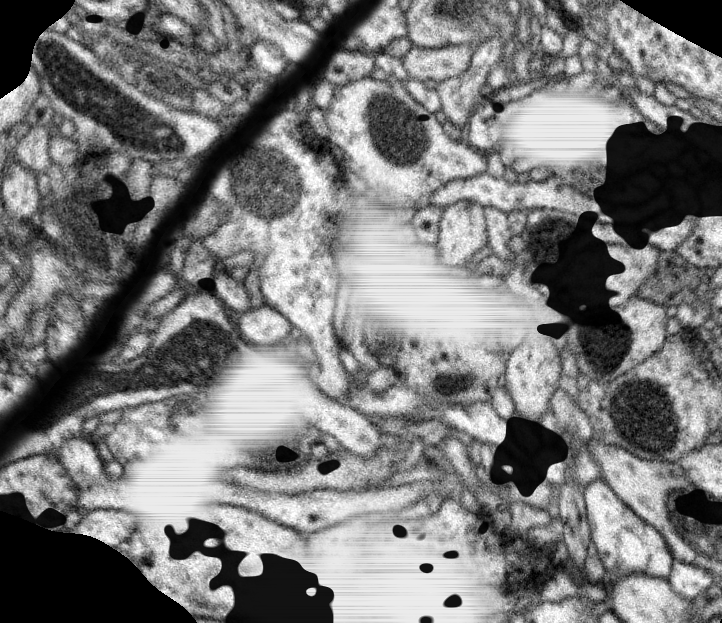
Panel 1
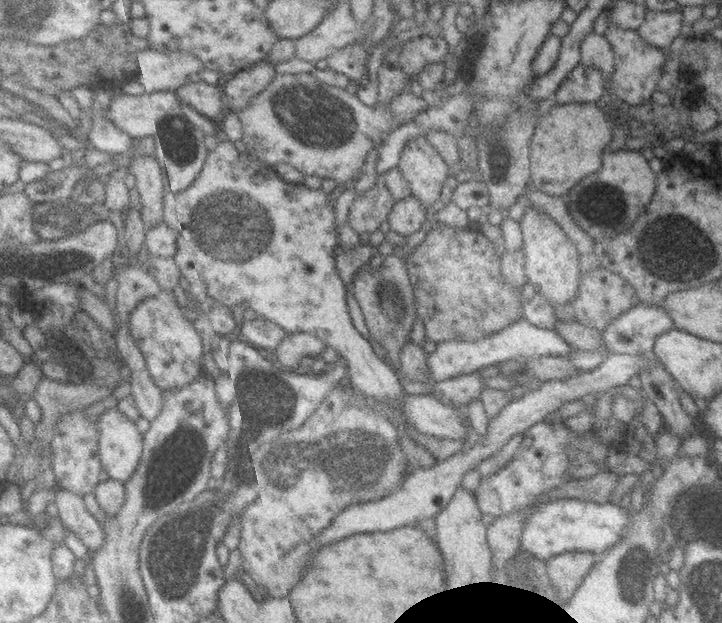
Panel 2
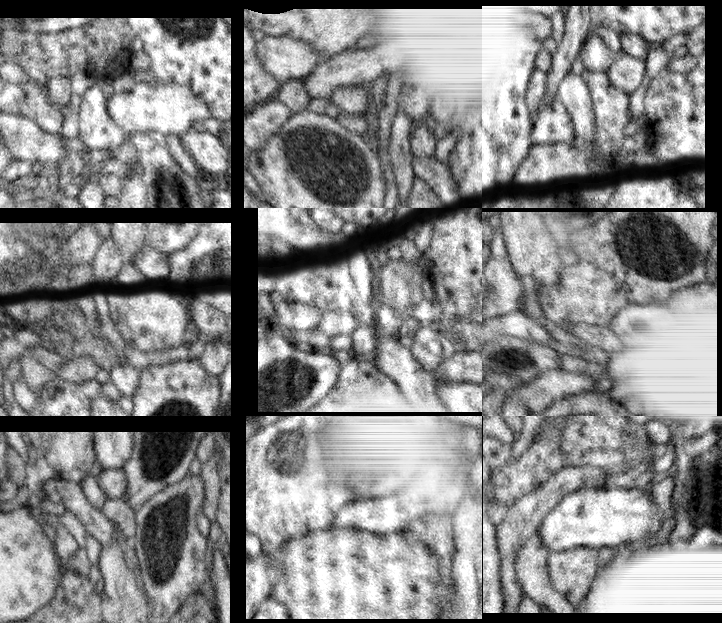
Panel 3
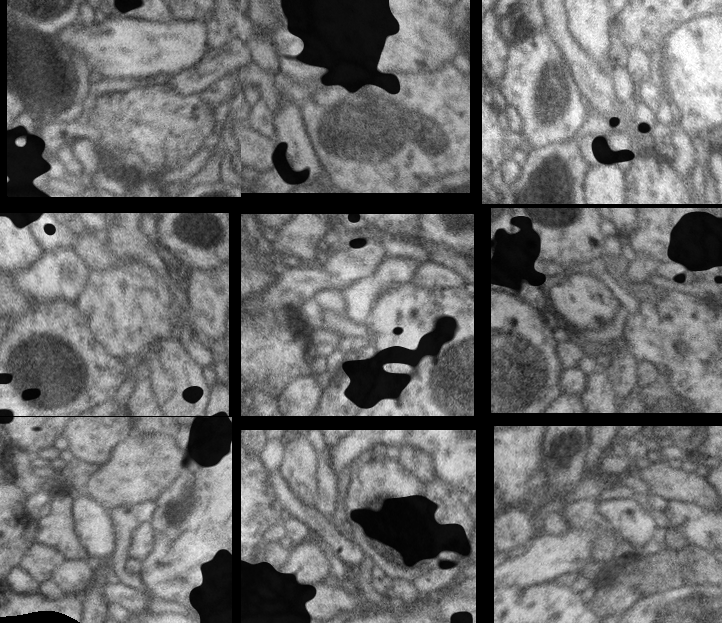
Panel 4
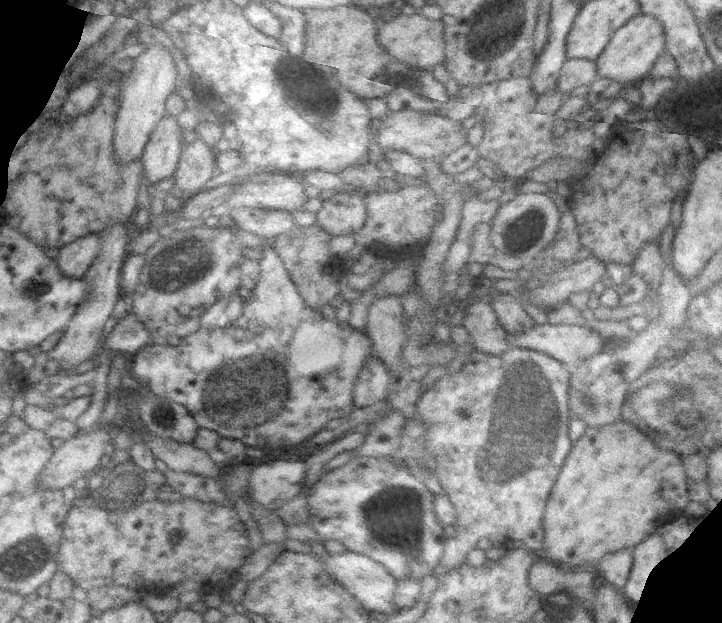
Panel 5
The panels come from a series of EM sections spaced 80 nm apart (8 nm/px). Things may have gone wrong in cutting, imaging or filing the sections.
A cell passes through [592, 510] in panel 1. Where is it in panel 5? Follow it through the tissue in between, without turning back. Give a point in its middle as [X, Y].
[590, 33]

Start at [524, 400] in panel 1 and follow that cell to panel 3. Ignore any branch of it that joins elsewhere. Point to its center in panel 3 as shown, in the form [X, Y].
[532, 252]

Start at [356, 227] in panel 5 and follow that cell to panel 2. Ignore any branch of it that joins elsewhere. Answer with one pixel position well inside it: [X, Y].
[407, 216]

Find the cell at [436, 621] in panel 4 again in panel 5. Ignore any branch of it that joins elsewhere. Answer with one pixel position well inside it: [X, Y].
[75, 260]

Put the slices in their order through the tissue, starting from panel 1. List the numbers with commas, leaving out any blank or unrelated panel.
1, 2, 3, 4, 5

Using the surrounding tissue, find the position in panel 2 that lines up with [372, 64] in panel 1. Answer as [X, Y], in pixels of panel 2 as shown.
[261, 77]

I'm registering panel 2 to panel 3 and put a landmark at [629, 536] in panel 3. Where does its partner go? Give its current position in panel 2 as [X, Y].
[619, 547]

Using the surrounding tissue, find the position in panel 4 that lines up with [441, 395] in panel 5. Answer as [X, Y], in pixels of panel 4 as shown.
[402, 220]

